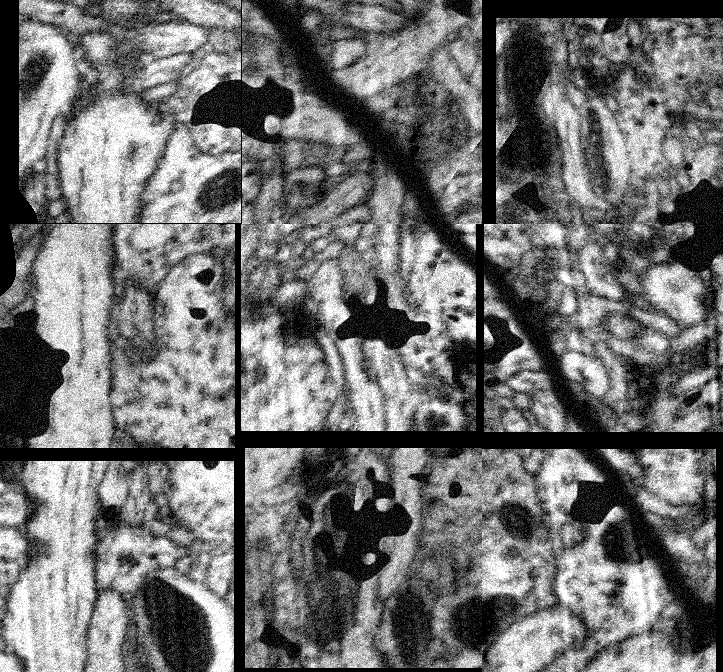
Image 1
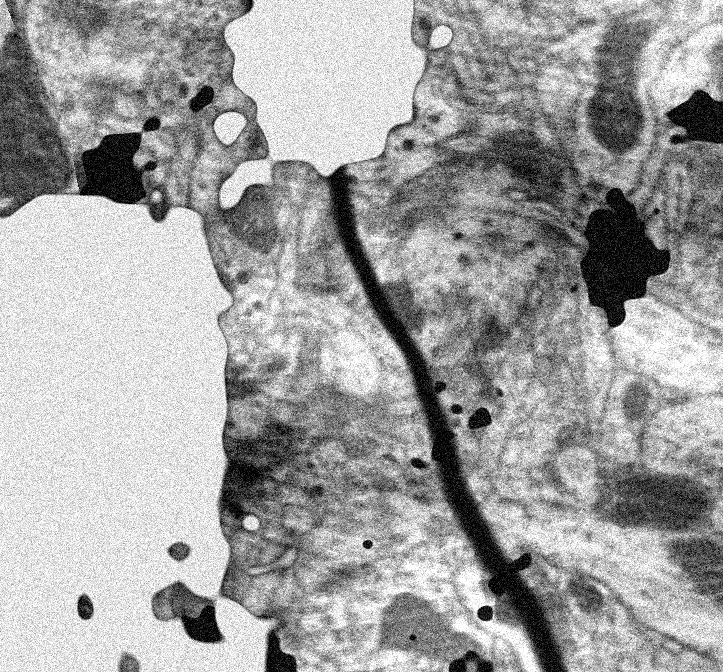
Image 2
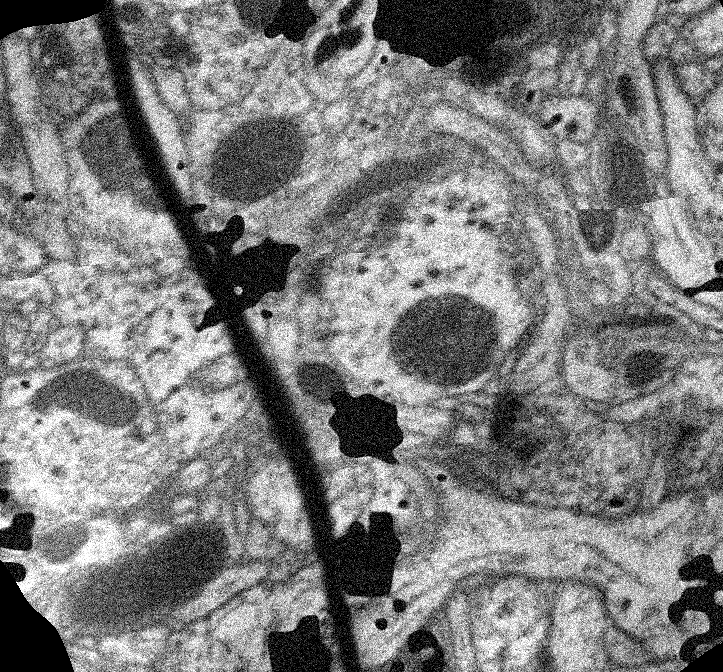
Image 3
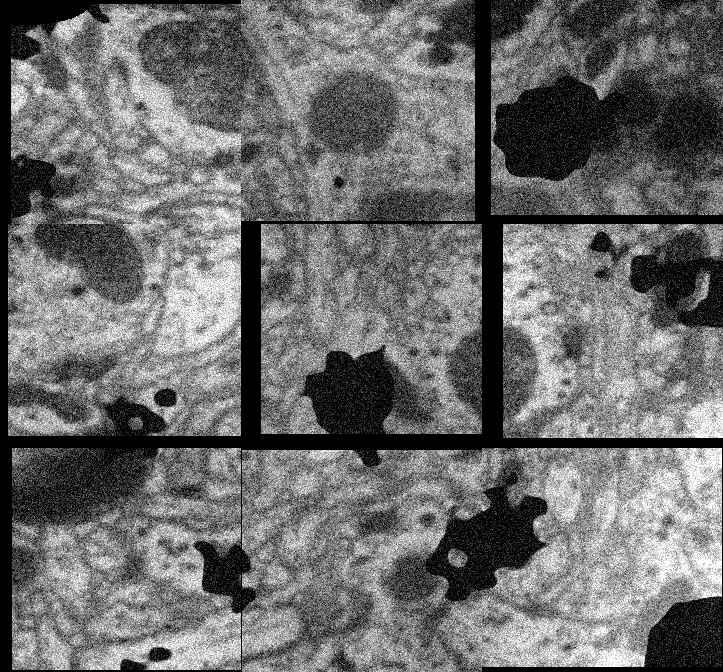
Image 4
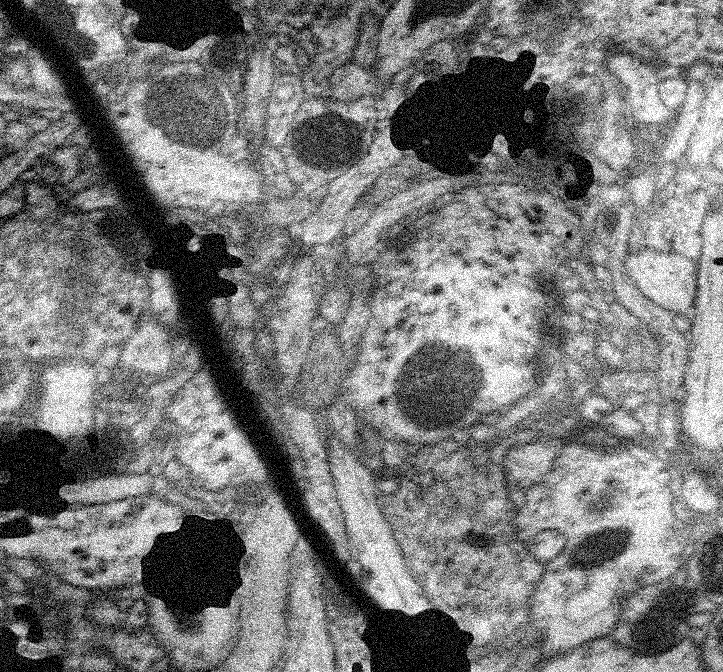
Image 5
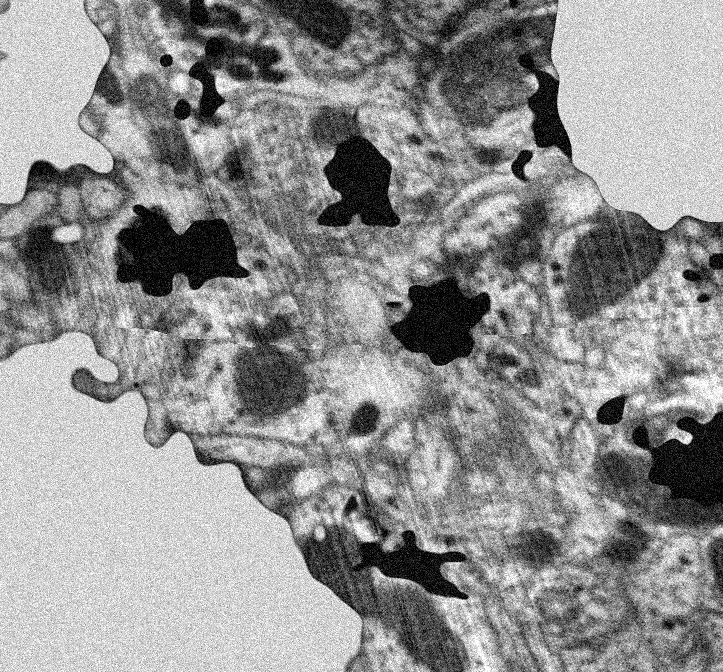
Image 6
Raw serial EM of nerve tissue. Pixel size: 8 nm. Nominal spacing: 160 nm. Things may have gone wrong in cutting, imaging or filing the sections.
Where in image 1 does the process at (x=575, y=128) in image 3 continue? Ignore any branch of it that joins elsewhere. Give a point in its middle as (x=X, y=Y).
(x=674, y=288)

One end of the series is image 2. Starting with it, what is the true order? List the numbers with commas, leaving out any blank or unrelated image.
2, 6, 4, 3, 5, 1

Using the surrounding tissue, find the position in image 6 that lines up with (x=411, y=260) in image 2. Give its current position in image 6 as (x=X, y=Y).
(x=291, y=377)

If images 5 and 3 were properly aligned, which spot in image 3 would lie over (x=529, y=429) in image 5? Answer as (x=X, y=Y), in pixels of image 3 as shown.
(x=543, y=336)

